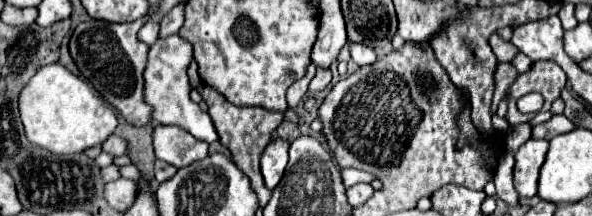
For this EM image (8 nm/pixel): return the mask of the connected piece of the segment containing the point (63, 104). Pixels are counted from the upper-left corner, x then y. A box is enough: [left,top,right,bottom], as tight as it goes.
[19,64,117,154]

